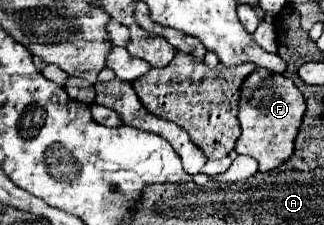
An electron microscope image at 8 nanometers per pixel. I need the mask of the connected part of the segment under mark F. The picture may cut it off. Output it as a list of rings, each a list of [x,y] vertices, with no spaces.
[[[269,70],[253,72],[241,86],[239,122],[241,138],[237,142],[237,154],[251,156],[259,162],[259,172],[271,172],[285,164],[295,148],[295,138],[305,114],[305,98],[291,78],[273,74]]]

